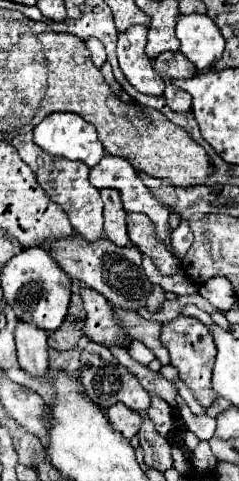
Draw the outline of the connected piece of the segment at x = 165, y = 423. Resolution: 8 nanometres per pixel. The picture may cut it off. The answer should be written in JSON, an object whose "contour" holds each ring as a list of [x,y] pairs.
{"contour":[[[152,397],[152,405],[148,409],[148,415],[150,415],[150,419],[156,425],[156,431],[162,437],[166,437],[168,431],[170,431],[170,427],[172,427],[172,415],[170,415],[168,403],[162,397]]]}

